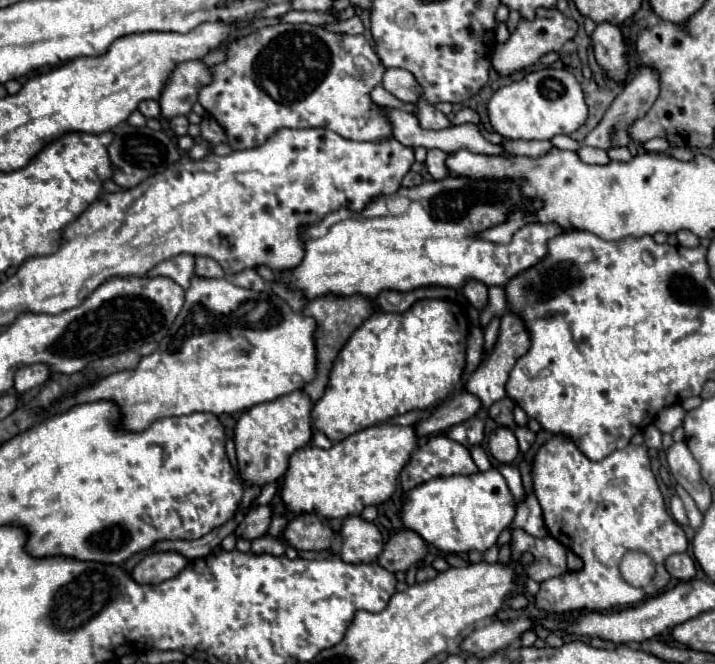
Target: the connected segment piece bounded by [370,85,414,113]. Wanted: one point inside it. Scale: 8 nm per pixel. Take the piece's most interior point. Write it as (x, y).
(379, 95)

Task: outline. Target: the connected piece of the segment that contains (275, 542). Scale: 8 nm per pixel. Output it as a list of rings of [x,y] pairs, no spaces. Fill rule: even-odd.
[[[264,535],[264,537],[258,537],[252,541],[252,551],[254,553],[270,553],[270,555],[284,555],[286,551],[286,545],[282,539],[278,537],[272,537],[272,535]]]

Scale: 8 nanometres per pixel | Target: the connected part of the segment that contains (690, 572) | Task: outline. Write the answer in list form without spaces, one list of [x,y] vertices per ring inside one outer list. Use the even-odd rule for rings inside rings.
[[[676,553],[666,559],[666,571],[680,581],[688,581],[696,575],[696,565],[688,553]]]

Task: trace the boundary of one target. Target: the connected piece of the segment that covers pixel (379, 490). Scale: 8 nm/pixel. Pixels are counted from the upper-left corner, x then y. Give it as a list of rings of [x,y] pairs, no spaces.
[[[380,423],[366,427],[330,449],[316,445],[298,449],[290,457],[288,471],[282,481],[282,501],[294,513],[320,511],[324,517],[358,515],[368,505],[380,505],[392,497],[398,485],[398,477],[410,455],[418,445],[414,425]]]

